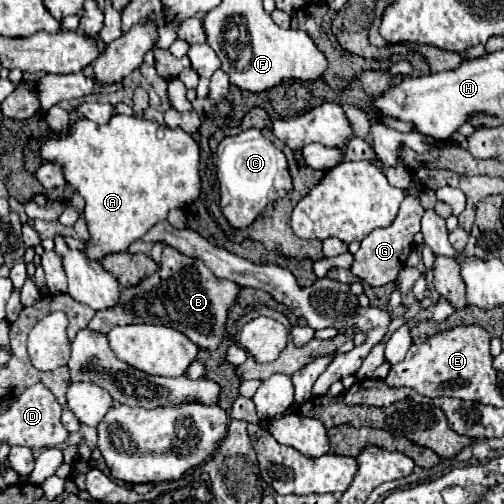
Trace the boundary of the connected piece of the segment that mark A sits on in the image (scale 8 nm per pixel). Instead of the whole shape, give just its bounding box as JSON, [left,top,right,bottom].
[41,114,199,262]

